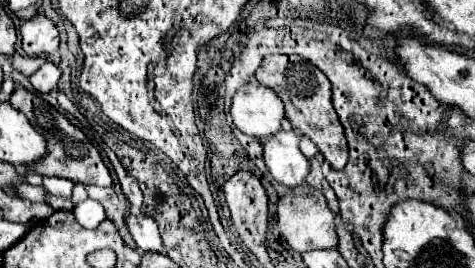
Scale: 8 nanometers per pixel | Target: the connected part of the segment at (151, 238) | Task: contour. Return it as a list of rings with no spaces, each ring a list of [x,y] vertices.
[[[140,212],[140,214],[126,214],[124,216],[124,222],[128,226],[128,232],[132,234],[136,246],[140,250],[146,250],[146,252],[162,252],[162,240],[160,240],[160,234],[158,234],[158,226],[154,222],[152,216]]]

